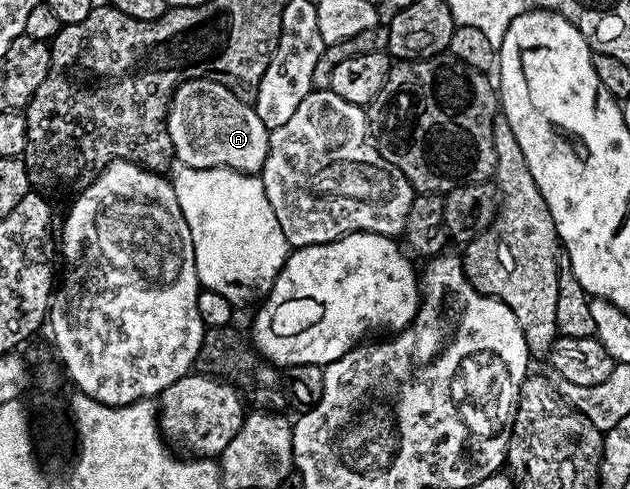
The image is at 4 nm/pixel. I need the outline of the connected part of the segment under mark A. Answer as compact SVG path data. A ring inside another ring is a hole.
M190 77L176 86L168 103L168 134L175 160L195 169L236 169L239 173L256 175L266 163L269 130L249 102L238 99L222 83L210 77Z

